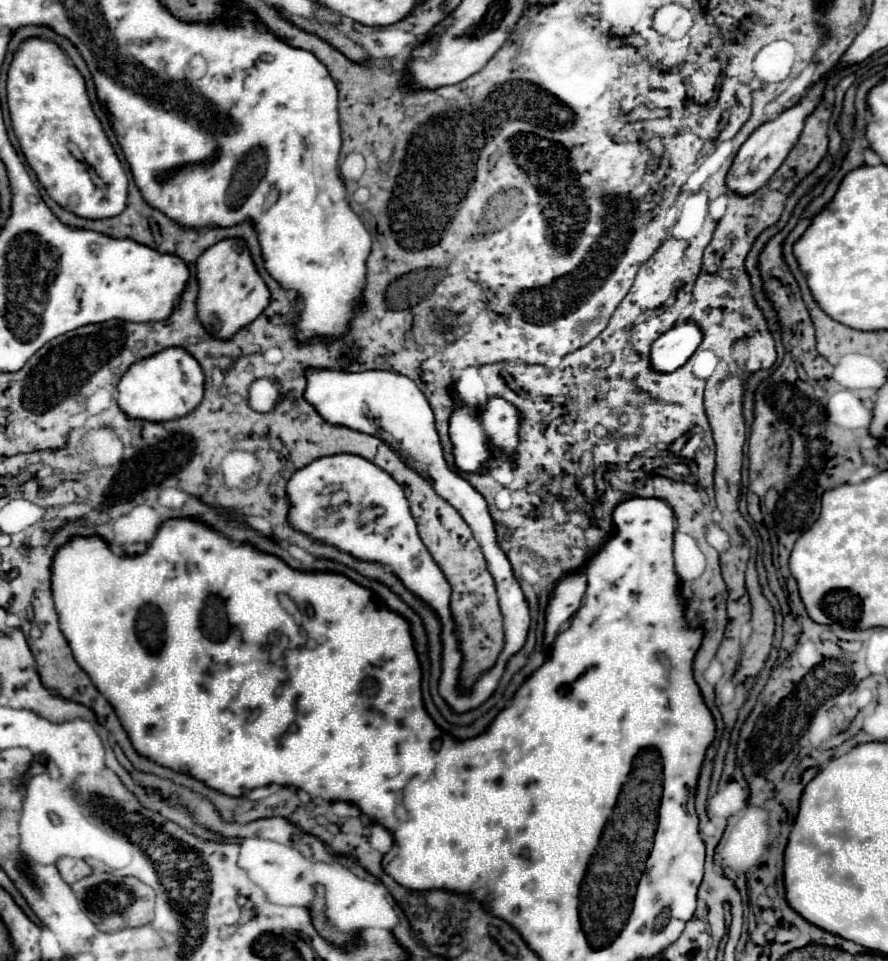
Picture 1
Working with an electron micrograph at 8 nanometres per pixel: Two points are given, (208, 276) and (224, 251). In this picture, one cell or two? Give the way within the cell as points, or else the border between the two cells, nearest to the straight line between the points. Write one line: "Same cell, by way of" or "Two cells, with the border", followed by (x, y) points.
Same cell, by way of (214, 265)

